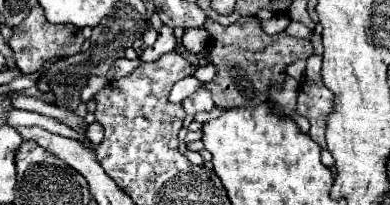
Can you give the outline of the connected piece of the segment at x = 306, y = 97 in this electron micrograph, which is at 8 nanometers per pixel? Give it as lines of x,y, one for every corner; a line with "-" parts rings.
312,54
306,62
308,68
306,68
306,78
300,86
298,112
310,120
310,138
316,144
320,144
322,164
332,168
334,158
328,152
325,140
326,116
332,112
332,92
328,92
328,88
322,84
320,78
322,56

